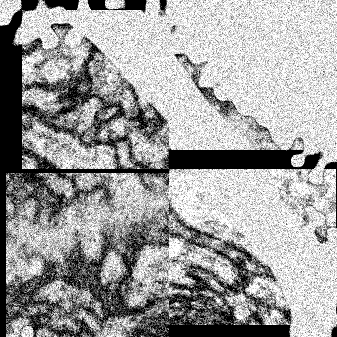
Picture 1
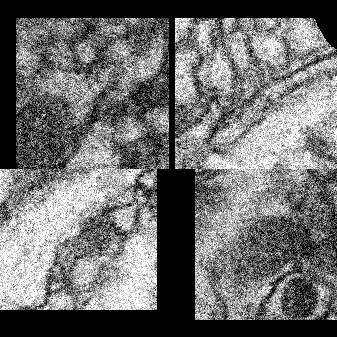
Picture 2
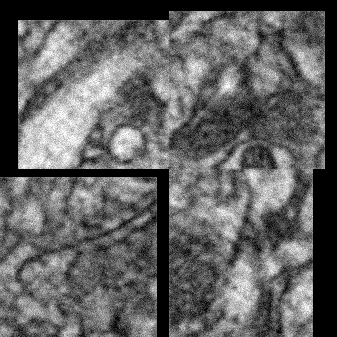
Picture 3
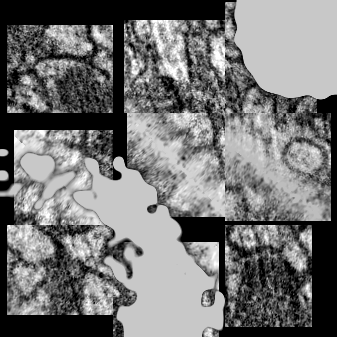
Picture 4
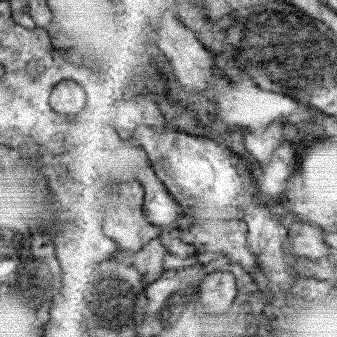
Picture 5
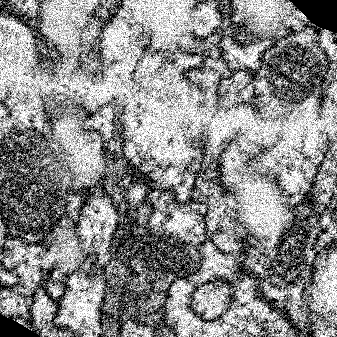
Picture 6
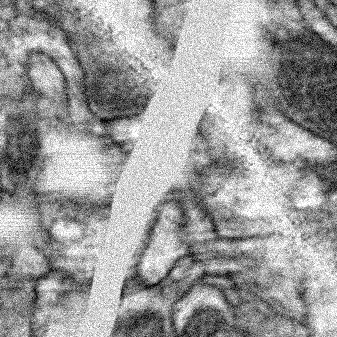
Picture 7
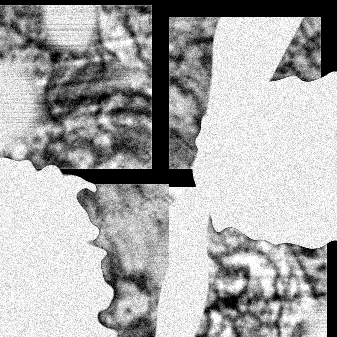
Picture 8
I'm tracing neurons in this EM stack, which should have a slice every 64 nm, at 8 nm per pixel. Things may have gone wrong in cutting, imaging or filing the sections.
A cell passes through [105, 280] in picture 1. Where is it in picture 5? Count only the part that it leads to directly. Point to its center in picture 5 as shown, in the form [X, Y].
[264, 145]

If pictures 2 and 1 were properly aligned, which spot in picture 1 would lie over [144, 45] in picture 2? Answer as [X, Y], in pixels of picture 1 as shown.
[39, 306]

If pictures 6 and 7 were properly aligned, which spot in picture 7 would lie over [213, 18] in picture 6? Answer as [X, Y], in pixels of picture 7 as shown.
[246, 323]

